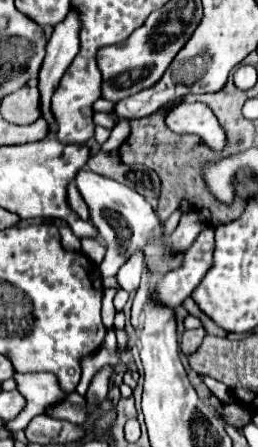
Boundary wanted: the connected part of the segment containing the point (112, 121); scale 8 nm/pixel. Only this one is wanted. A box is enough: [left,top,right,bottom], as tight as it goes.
[93,112,119,129]

